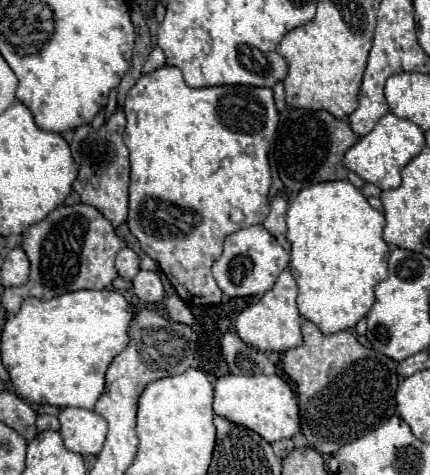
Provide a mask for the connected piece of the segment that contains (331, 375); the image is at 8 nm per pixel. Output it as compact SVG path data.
M304 322L302 336L304 336L302 346L290 348L284 352L282 368L298 386L302 432L312 448L316 448L320 454L338 452L344 444L358 440L366 432L376 430L384 420L396 414L398 372L396 372L396 362L392 358L382 356L376 350L364 348L348 330L336 332L336 334L322 334L316 324Z

